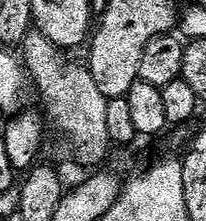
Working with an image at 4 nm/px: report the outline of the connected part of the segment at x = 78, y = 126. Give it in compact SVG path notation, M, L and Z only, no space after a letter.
M36 29L30 30L28 37L20 44L20 59L24 64L25 74L29 82L34 83L42 103L46 106L44 115L47 120L66 138L70 151L78 163L83 163L89 169L98 169L103 166L106 154L112 150L108 137L108 99L96 86L89 66L85 62L77 63L69 59L67 52L56 46L44 33Z

